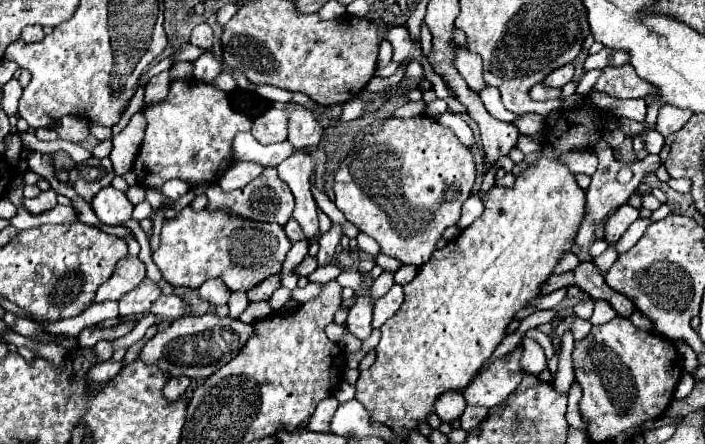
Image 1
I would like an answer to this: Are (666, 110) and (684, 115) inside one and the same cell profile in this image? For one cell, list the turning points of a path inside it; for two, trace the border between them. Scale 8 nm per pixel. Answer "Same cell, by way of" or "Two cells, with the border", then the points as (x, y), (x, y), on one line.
Same cell, by way of (675, 116)

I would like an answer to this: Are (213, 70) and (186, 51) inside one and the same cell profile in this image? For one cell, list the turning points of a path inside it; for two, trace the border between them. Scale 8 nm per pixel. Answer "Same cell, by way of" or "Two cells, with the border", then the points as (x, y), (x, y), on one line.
Two cells, with the border (193, 63), (203, 54), (204, 50)

